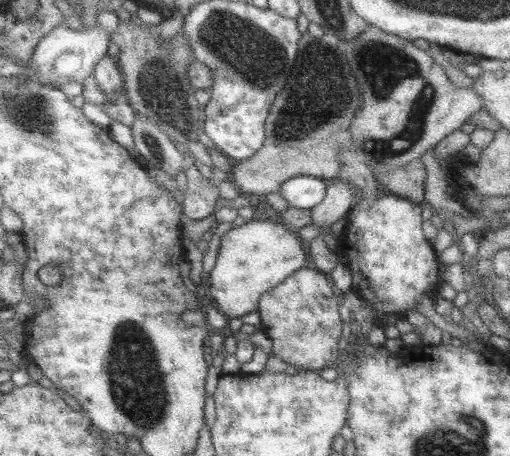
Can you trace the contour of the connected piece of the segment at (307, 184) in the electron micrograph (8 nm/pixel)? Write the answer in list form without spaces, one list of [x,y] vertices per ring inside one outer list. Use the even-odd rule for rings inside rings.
[[[295,176],[288,179],[280,189],[287,208],[310,209],[325,195],[326,186],[322,178]]]

